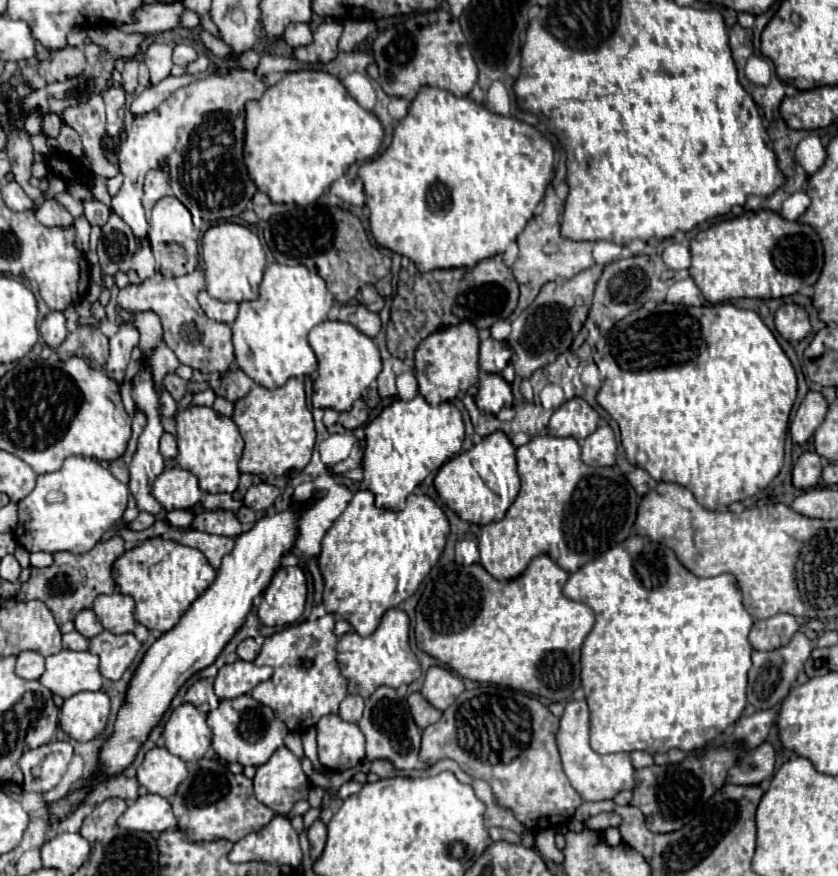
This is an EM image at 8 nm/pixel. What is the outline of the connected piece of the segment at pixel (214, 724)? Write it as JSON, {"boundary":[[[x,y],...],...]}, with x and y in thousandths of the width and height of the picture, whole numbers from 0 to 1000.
{"boundary":[[[286,793],[282,798],[263,800],[263,805],[248,814],[246,825],[253,832],[253,855],[270,871],[310,876],[332,853],[339,850],[339,841],[344,839],[341,828],[332,823],[332,818],[327,818],[327,812],[301,798],[301,793]]]}

